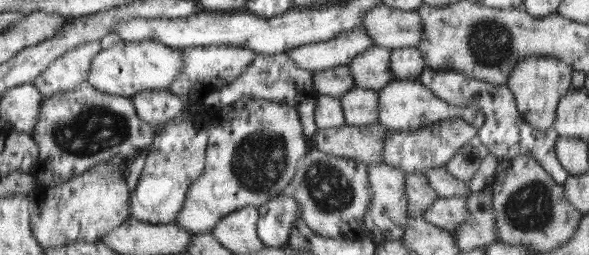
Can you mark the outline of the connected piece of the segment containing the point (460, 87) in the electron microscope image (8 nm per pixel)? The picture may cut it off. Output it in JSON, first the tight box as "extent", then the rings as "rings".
{"extent":[417,67,568,185],"rings":[[[426,67],[417,80],[425,84],[441,101],[453,106],[477,107],[479,113],[485,116],[484,125],[478,130],[478,138],[487,147],[489,154],[499,158],[513,159],[519,155],[531,155],[548,172],[552,180],[564,185],[568,172],[561,166],[555,147],[558,136],[553,127],[547,130],[535,129],[526,122],[516,108],[514,95],[506,85],[495,85],[486,81],[444,71],[434,71]]]}

